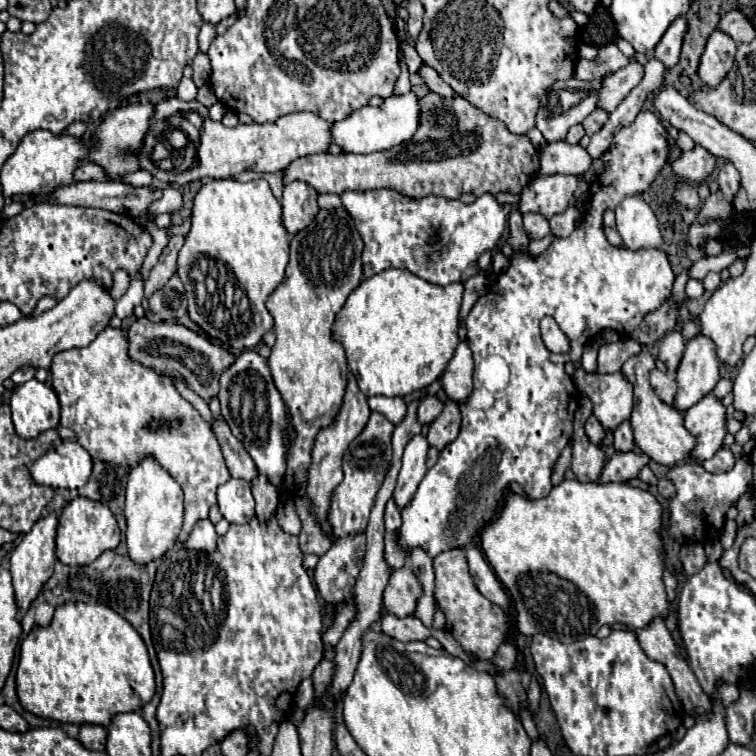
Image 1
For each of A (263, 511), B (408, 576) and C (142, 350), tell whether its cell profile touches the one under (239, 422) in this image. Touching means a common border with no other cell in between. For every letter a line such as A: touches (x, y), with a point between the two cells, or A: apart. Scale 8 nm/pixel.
A: touches (269, 482)
B: apart
C: touches (222, 375)

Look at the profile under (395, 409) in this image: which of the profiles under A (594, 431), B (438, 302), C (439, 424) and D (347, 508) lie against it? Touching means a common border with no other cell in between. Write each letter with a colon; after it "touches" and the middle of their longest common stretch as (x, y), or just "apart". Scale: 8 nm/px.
A: apart
B: touches (385, 395)
C: apart
D: touches (383, 415)

